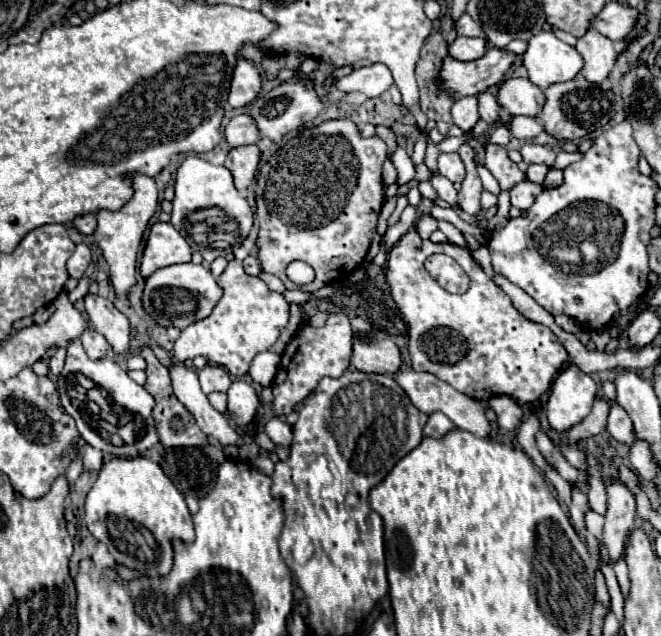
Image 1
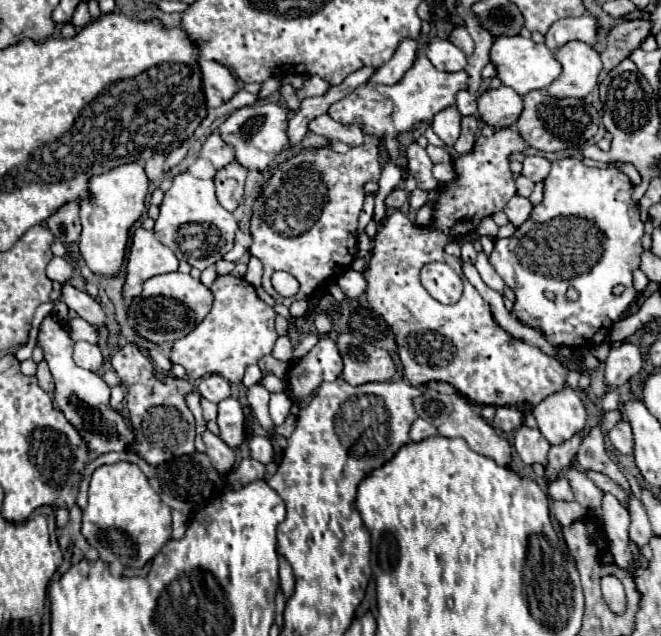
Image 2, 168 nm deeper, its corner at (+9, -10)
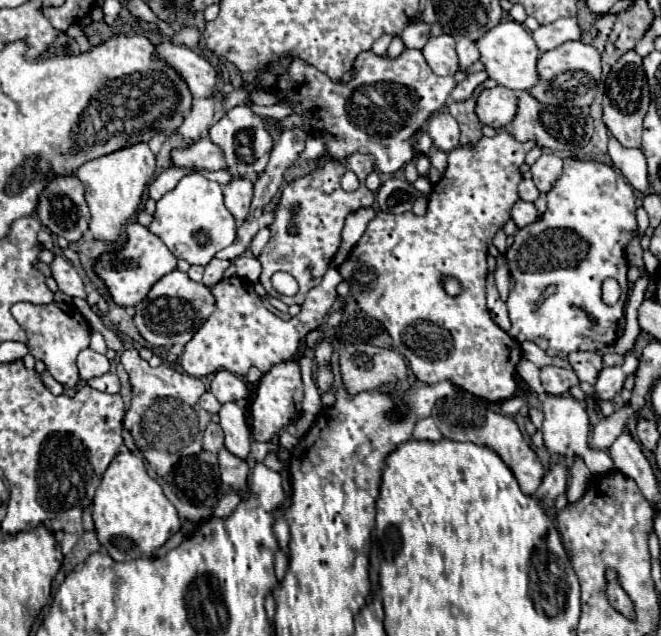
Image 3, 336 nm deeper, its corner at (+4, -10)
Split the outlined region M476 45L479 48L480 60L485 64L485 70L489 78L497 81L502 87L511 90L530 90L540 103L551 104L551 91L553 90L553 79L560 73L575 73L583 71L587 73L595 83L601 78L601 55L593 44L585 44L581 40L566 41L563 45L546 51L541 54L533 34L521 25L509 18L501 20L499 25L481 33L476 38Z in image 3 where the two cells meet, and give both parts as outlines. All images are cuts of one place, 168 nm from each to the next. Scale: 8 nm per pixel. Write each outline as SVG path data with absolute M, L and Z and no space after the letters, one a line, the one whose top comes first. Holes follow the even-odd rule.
M504 18L493 29L478 35L476 45L480 52L479 61L485 64L488 77L497 81L502 87L514 91L531 90L539 83L538 61L542 54L533 40L532 32L521 23Z
M581 40L566 41L539 57L539 83L530 90L531 95L540 103L552 105L552 83L557 75L583 71L597 83L601 78L601 68L601 55L593 44L585 44Z

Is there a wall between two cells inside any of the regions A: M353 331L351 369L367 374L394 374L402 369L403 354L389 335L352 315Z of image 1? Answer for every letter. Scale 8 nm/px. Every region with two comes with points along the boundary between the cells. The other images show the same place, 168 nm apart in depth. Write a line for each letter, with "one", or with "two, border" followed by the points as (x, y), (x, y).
A: one

